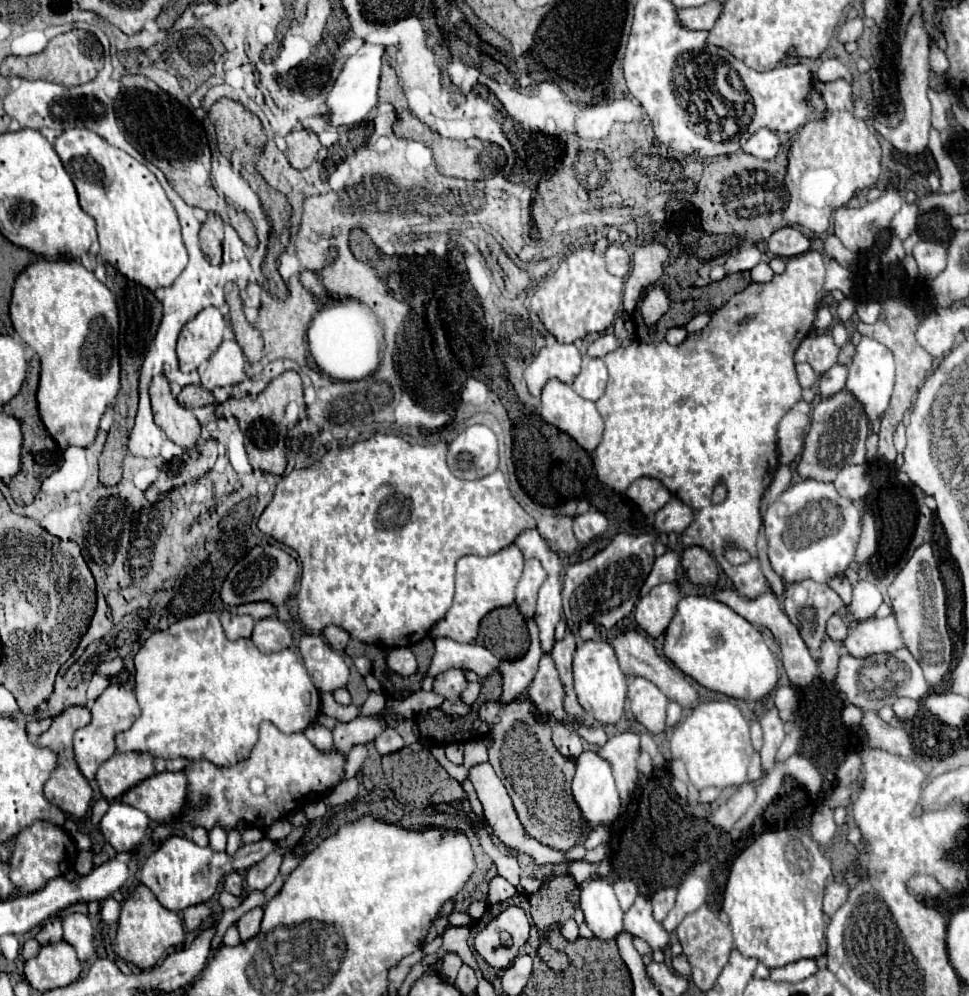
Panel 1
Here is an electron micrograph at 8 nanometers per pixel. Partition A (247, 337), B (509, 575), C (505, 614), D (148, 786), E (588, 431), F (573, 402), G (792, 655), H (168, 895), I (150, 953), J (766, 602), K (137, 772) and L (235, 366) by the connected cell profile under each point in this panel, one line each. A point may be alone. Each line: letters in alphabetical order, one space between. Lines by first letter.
A
B
C
D
E F
G J
H
I
K
L

